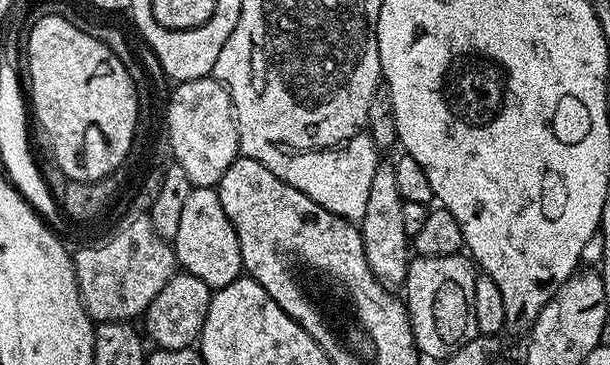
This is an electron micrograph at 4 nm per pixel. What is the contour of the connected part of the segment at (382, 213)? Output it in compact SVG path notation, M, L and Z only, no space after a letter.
M379 163L376 174L372 174L372 186L368 189L368 206L360 222L364 254L372 274L381 284L391 290L398 290L406 282L406 265L412 259L412 240L404 230L403 198L396 186L396 170L393 163Z

